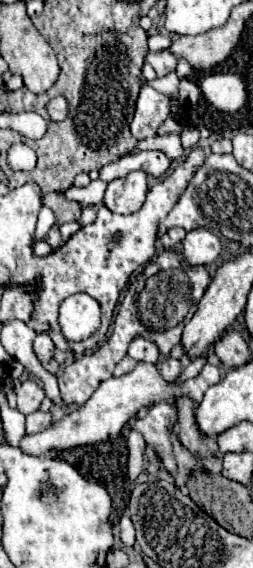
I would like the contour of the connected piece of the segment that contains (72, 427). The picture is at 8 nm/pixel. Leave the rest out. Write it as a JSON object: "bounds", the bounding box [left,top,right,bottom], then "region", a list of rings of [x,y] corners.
{"bounds":[20,362,220,456],"region":[[[138,362],[130,374],[102,382],[100,388],[92,394],[92,398],[86,404],[82,404],[80,408],[76,408],[74,412],[64,416],[60,422],[52,424],[44,432],[22,436],[20,450],[28,452],[32,456],[46,456],[50,450],[66,450],[66,448],[74,448],[74,446],[96,444],[96,442],[108,440],[110,436],[116,436],[122,430],[122,426],[126,422],[130,422],[142,406],[156,404],[156,402],[168,400],[168,396],[182,396],[182,394],[190,396],[194,402],[200,404],[204,392],[218,382],[220,382],[220,370],[218,370],[218,366],[212,366],[212,364],[204,364],[204,368],[200,370],[200,374],[196,378],[186,380],[180,386],[174,386],[174,384],[168,384],[160,376],[160,372],[154,364]]]}

